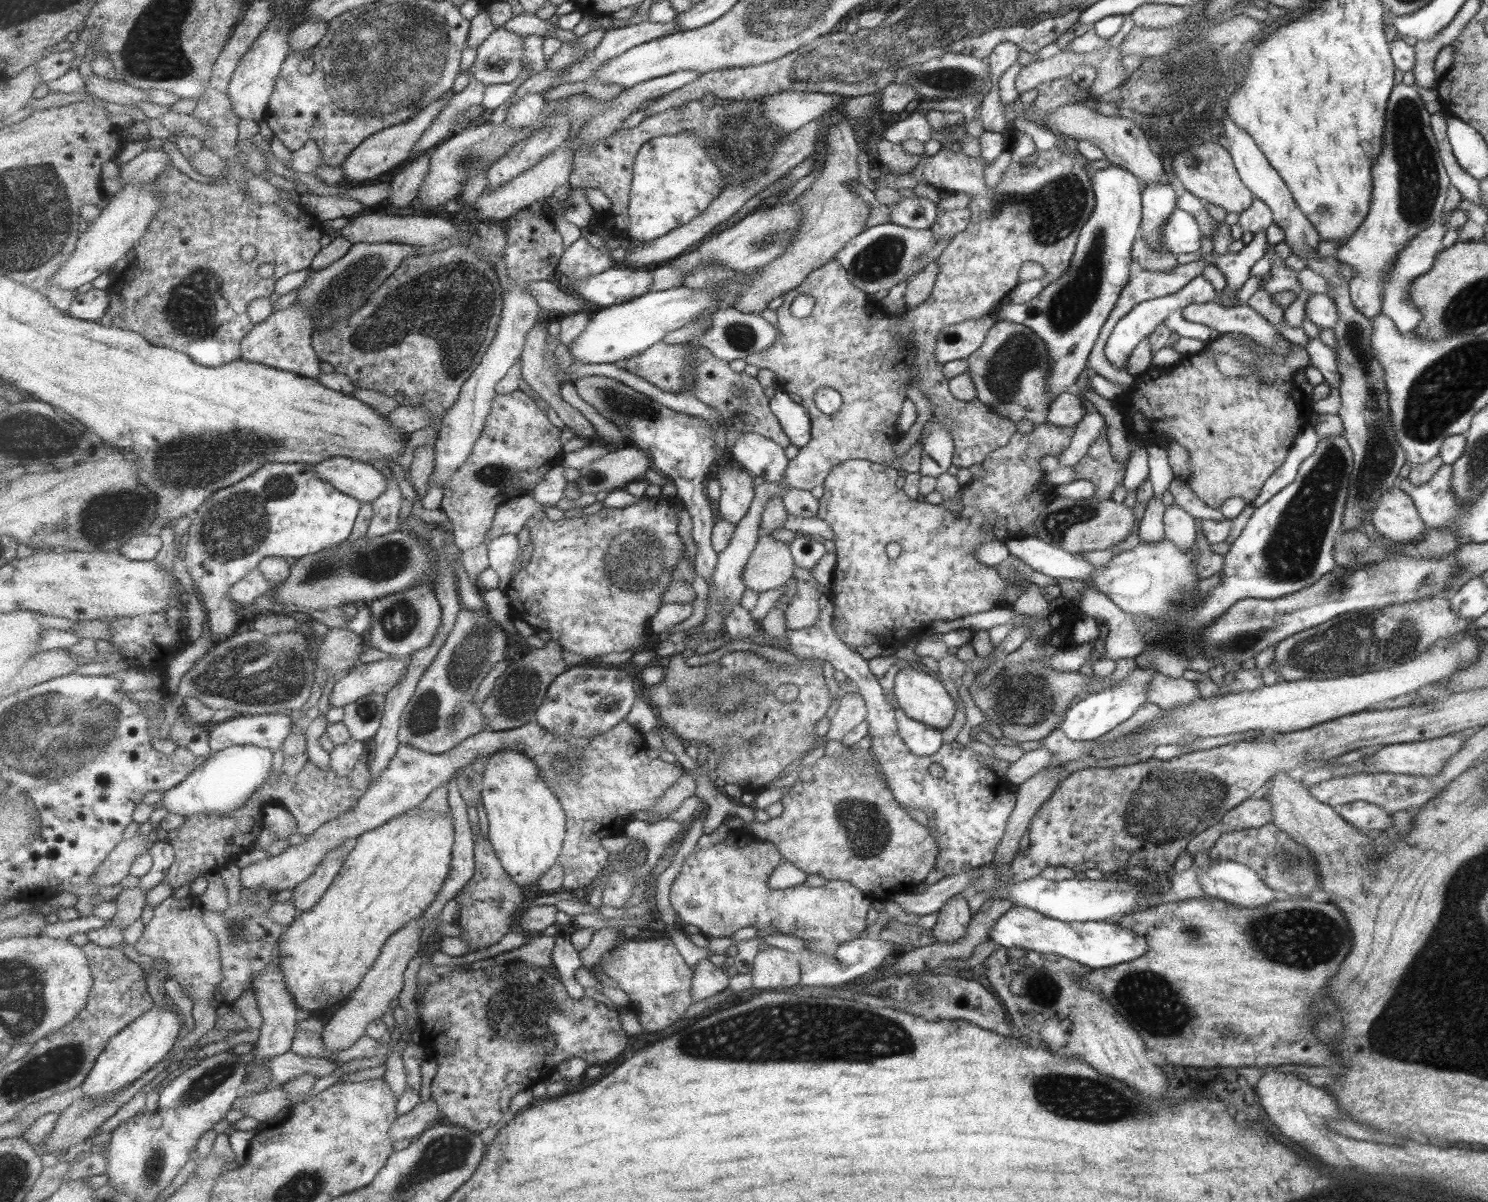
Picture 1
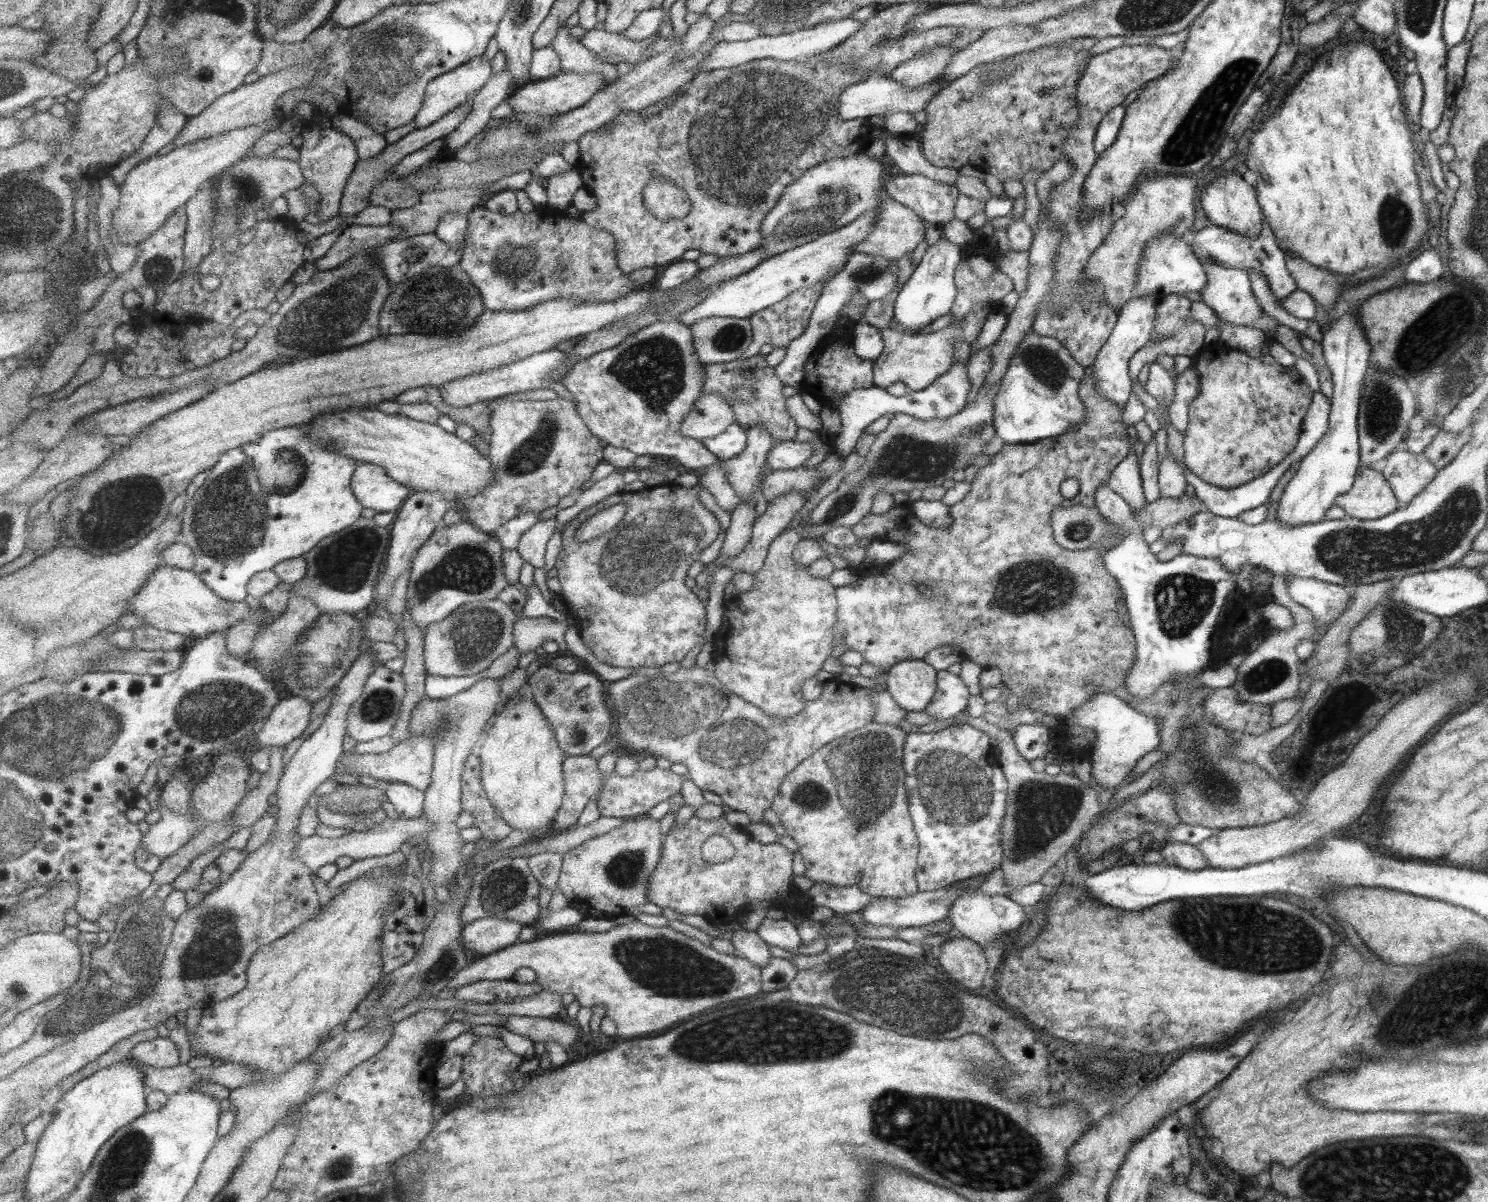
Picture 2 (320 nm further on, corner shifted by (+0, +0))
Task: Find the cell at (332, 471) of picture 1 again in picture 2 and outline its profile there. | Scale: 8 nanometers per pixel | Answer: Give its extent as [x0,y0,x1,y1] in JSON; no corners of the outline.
[351,463,413,513]

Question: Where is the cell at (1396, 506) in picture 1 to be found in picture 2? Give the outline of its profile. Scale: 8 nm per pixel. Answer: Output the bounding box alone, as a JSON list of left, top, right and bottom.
[1335,466,1399,520]

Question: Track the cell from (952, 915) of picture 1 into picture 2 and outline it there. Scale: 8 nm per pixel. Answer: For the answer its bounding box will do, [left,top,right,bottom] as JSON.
[934,933,987,990]

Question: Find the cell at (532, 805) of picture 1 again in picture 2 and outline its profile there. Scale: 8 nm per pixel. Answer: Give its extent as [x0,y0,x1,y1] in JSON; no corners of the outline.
[477,694,569,839]

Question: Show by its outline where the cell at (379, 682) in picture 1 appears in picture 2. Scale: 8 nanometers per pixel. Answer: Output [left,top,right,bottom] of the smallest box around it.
[256,695,313,748]

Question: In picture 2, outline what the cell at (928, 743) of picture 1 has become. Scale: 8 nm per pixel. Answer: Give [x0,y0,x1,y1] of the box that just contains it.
[924,670,968,720]

